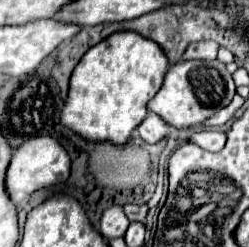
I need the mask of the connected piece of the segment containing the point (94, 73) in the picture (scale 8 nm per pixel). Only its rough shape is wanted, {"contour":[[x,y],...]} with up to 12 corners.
{"contour":[[117,31],[77,63],[61,123],[127,143],[161,89],[159,43]]}

